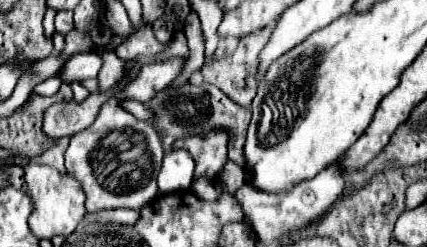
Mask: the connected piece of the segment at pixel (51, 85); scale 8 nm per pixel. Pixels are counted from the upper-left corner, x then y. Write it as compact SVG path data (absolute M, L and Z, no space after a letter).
M56 75L56 77L52 77L52 79L48 79L48 81L40 83L40 85L36 85L34 93L38 93L38 95L54 95L62 83L64 83L62 77Z

